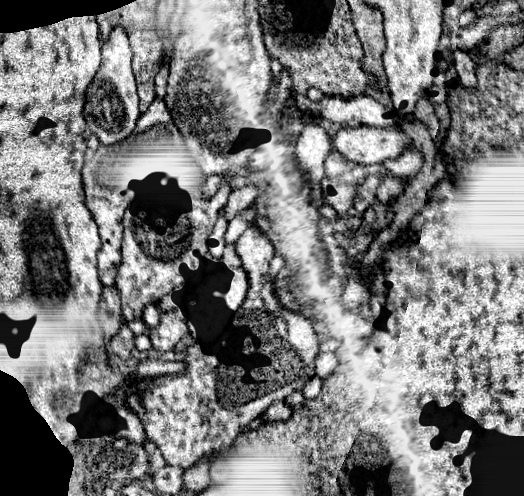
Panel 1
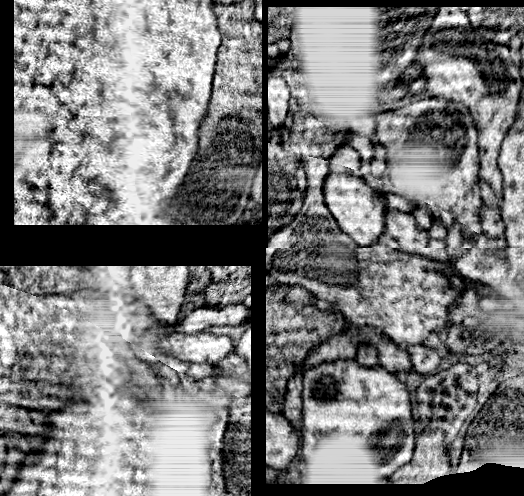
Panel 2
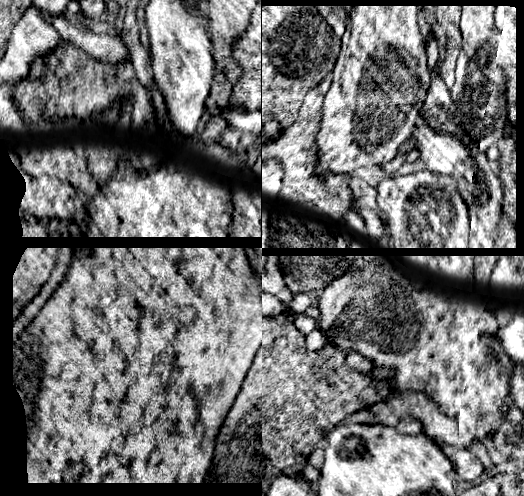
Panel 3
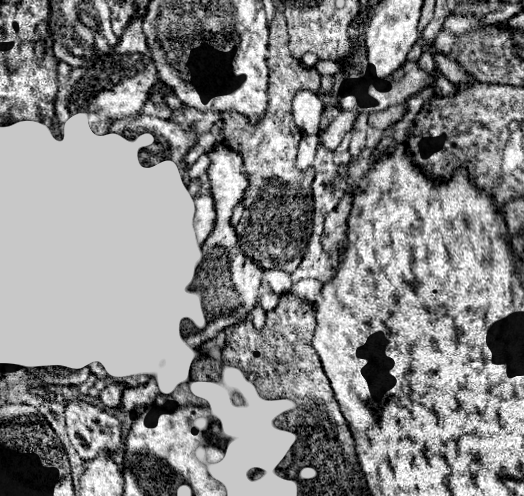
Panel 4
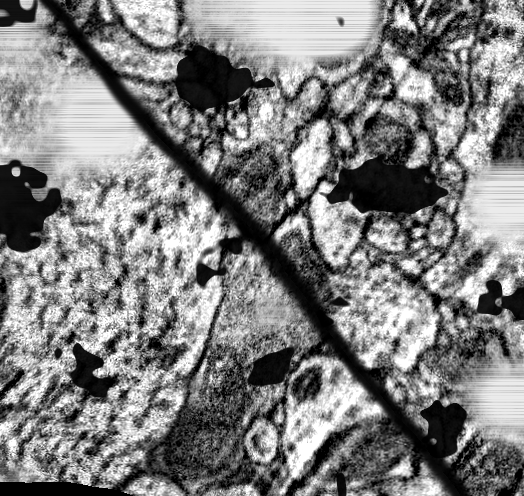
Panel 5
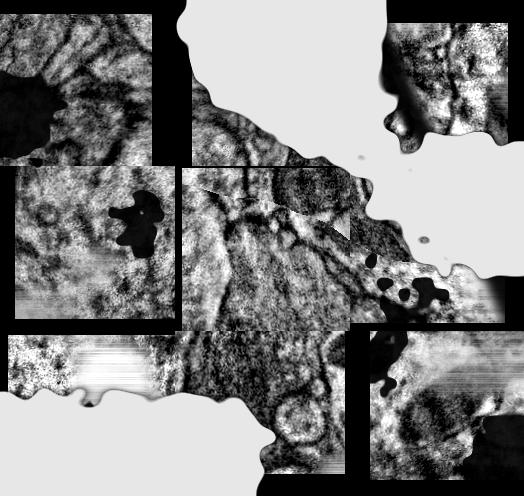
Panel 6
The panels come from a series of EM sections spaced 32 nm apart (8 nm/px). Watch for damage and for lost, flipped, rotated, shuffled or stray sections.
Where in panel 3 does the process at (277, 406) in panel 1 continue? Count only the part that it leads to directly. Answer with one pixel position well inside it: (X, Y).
(356, 362)

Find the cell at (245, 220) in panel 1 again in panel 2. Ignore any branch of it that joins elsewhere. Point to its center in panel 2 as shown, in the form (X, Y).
(363, 147)

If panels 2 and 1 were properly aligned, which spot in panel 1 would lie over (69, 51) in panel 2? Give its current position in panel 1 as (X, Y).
(508, 385)

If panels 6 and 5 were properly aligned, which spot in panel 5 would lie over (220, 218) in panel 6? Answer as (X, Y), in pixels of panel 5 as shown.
(220, 233)

